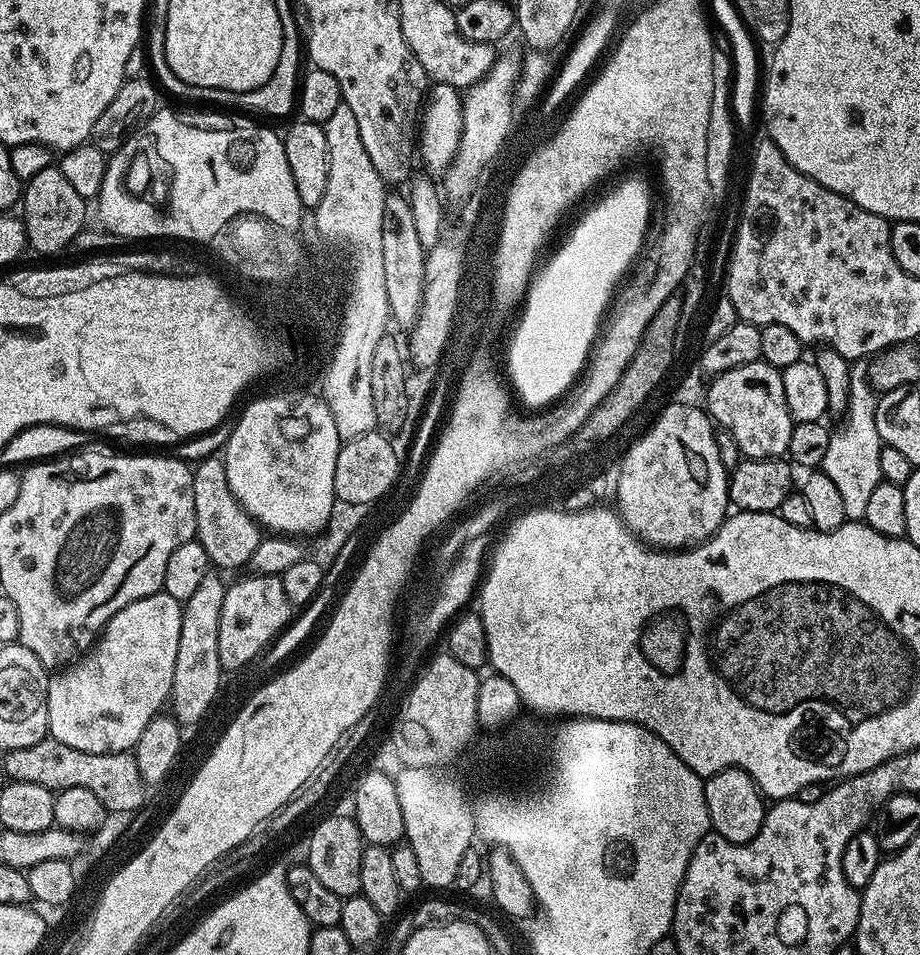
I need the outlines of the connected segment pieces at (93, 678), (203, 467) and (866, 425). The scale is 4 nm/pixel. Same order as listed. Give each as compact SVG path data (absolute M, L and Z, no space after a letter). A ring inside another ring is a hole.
M162 590L155 596L144 597L140 607L140 615L137 605L123 608L108 621L106 631L99 637L94 650L49 679L48 736L51 739L91 756L124 754L135 749L138 738L142 738L142 730L146 730L149 722L163 709L160 707L165 707L172 692L175 663L178 662L184 610L181 601L170 598Z
M209 458L199 461L192 473L194 486L195 539L206 550L209 565L216 568L244 568L249 563L262 539L258 524L237 503L228 483L223 459Z
M857 387L854 394L848 397L848 408L852 417L845 428L833 431L828 437L828 445L822 461L823 475L832 481L832 485L838 490L844 515L849 521L863 521L866 502L870 500L873 485L860 484L872 476L872 463L880 456L882 441L876 429L876 401L877 393L871 387Z

